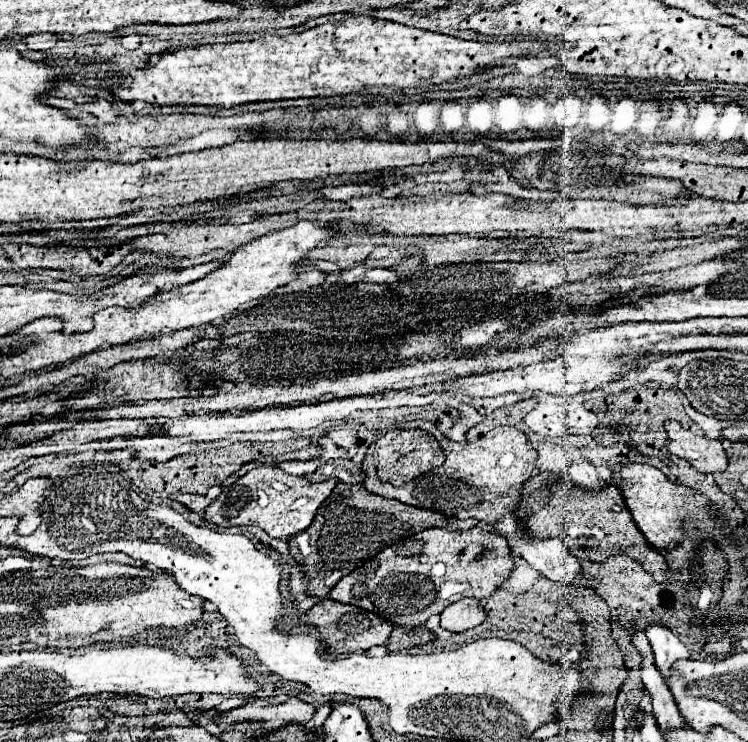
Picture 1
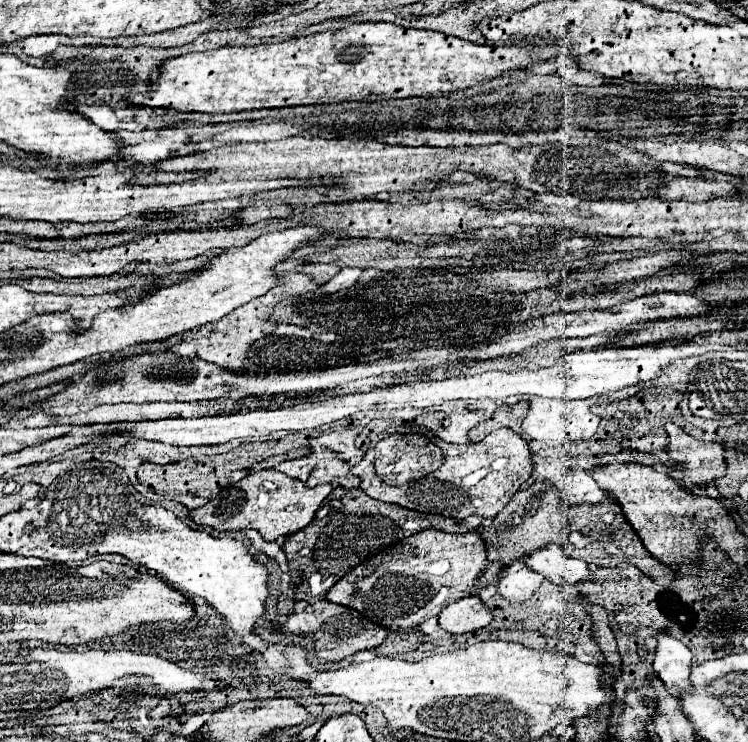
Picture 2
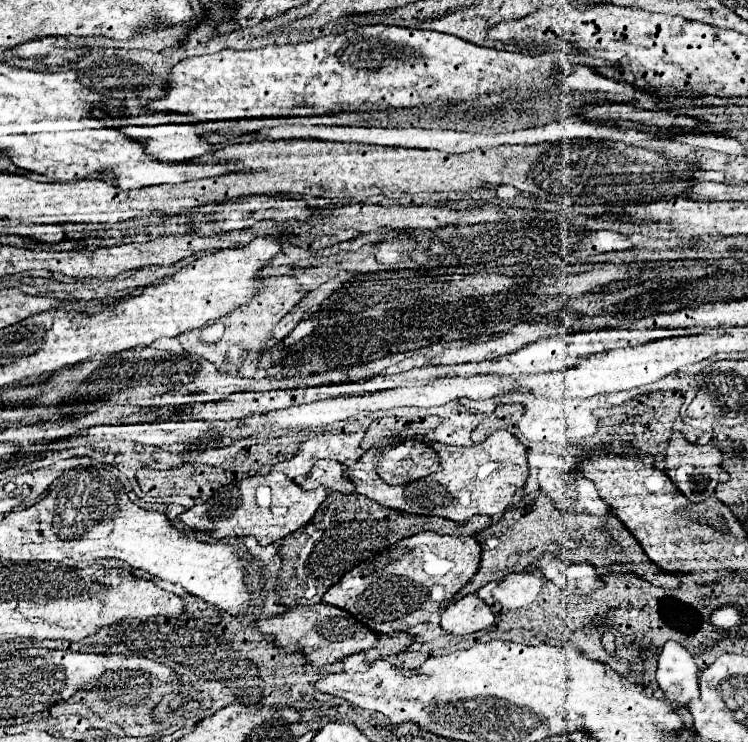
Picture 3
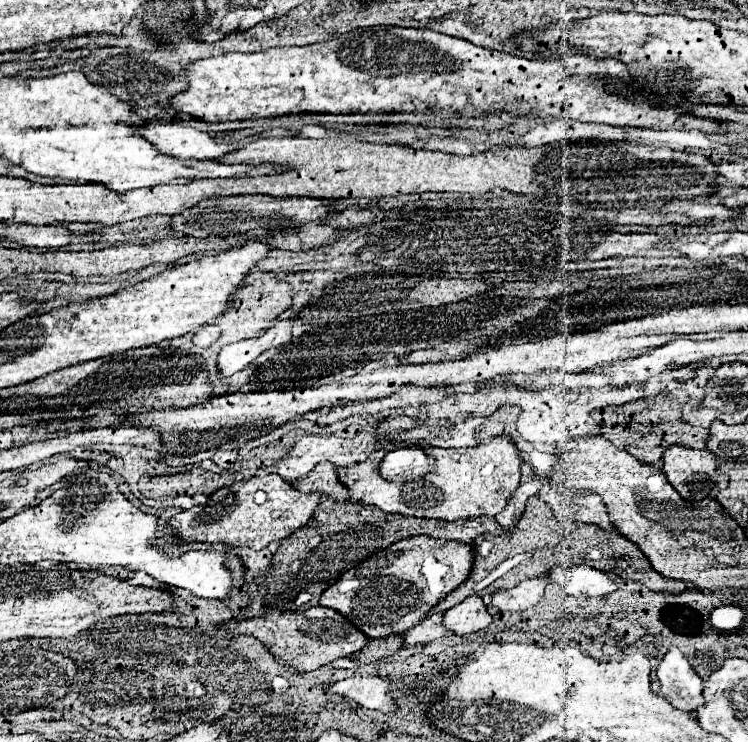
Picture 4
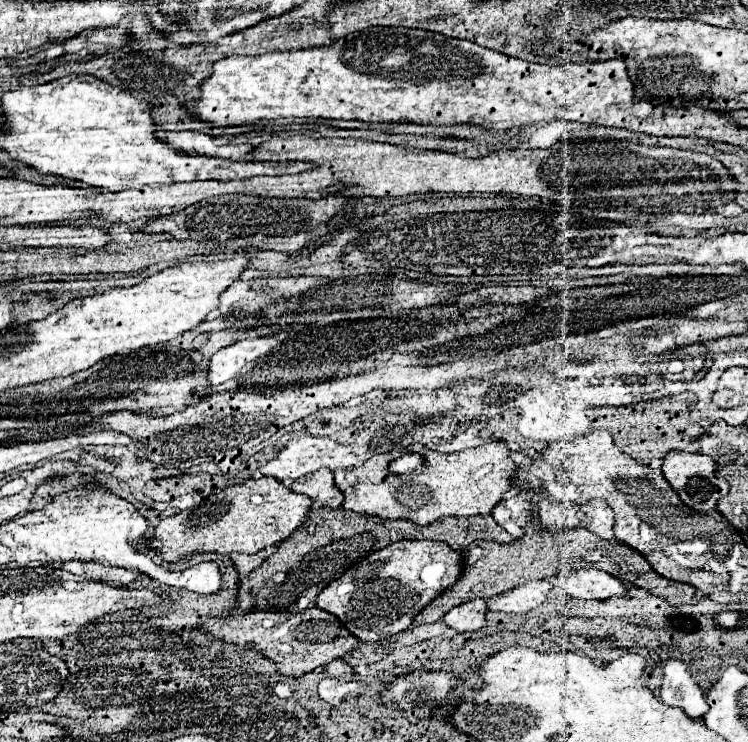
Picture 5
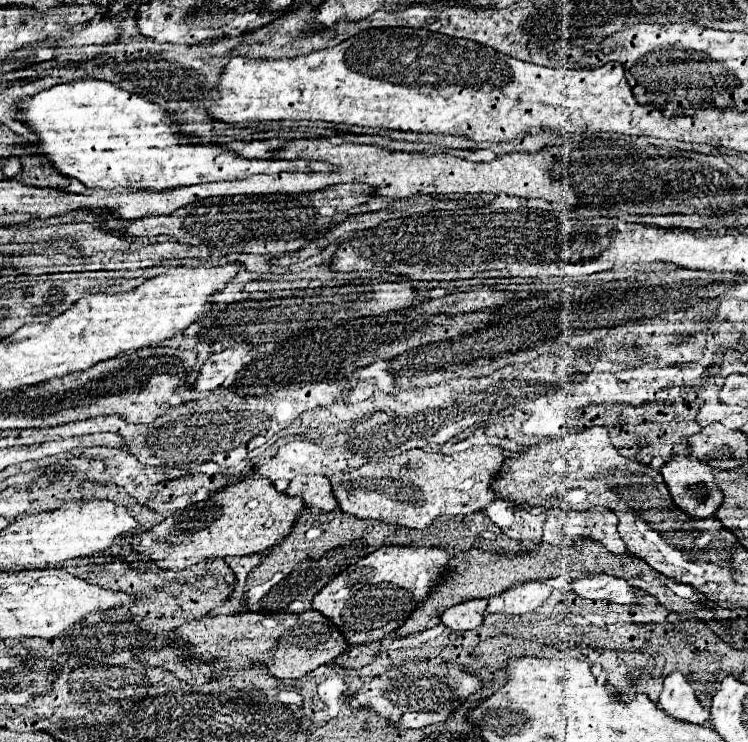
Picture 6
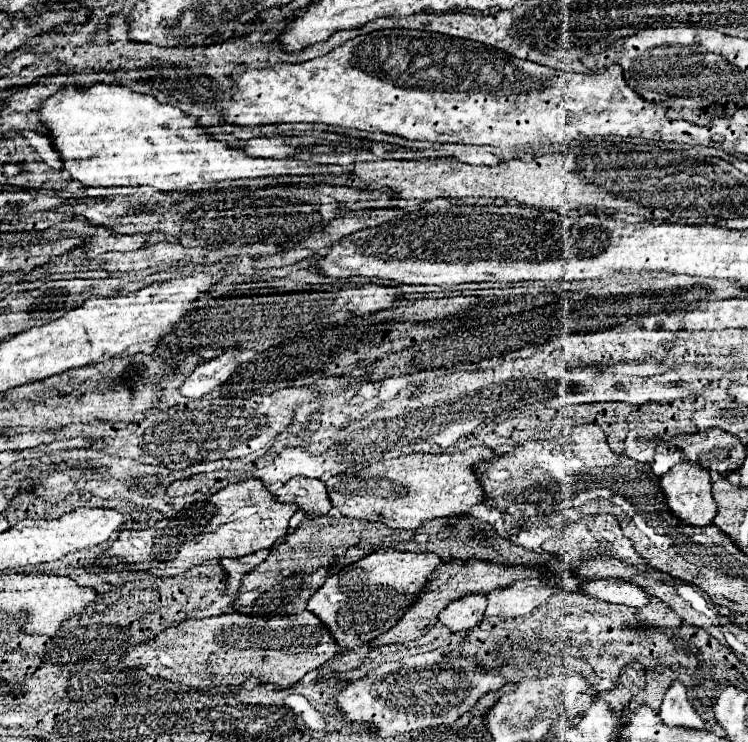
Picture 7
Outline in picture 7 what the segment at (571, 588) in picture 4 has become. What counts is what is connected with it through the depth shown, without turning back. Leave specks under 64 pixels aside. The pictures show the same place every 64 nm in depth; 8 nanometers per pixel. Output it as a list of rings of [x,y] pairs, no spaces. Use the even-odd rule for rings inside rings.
[[[620,578],[590,580],[590,582],[584,582],[580,588],[582,588],[580,592],[588,594],[588,596],[596,596],[606,602],[634,606],[634,608],[642,608],[642,606],[650,604],[650,600],[652,600],[652,596],[646,594],[640,586],[634,586],[634,584],[620,580]]]

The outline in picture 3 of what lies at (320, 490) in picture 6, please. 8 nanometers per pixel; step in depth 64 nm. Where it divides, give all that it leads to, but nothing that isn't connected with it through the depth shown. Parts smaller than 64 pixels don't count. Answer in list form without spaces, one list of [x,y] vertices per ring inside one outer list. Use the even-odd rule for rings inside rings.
[[[318,460],[300,486],[304,490],[314,490],[318,486],[324,486],[330,492],[342,492],[342,494],[354,492],[354,484],[344,476],[344,466],[336,460]]]

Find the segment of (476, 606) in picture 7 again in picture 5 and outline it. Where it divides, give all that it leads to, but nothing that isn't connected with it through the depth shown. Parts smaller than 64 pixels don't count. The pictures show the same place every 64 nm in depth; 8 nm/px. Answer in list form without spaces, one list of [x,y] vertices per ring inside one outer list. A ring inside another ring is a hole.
[[[476,598],[460,606],[454,606],[450,612],[444,614],[442,620],[456,632],[470,632],[470,630],[480,630],[486,624],[484,614],[486,614],[486,602]]]

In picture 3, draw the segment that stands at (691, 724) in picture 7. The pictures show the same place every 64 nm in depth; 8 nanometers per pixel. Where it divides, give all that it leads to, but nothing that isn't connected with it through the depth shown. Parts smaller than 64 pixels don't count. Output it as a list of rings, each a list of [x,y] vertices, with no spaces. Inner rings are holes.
[[[676,642],[664,644],[658,658],[656,680],[666,700],[670,700],[672,704],[688,706],[694,698],[698,698],[698,672],[700,670],[694,664],[694,658],[684,646]]]

